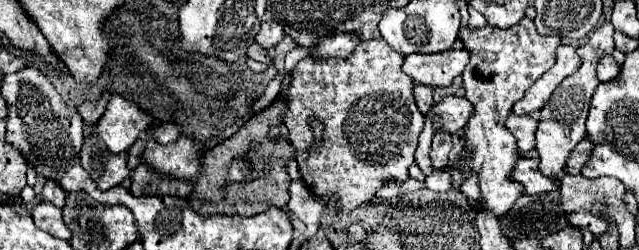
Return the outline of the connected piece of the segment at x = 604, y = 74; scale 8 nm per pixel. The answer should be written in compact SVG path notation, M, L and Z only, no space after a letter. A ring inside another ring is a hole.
M602 56L600 64L596 68L596 74L598 74L600 82L608 82L620 74L620 66L616 64L616 60L612 56Z

